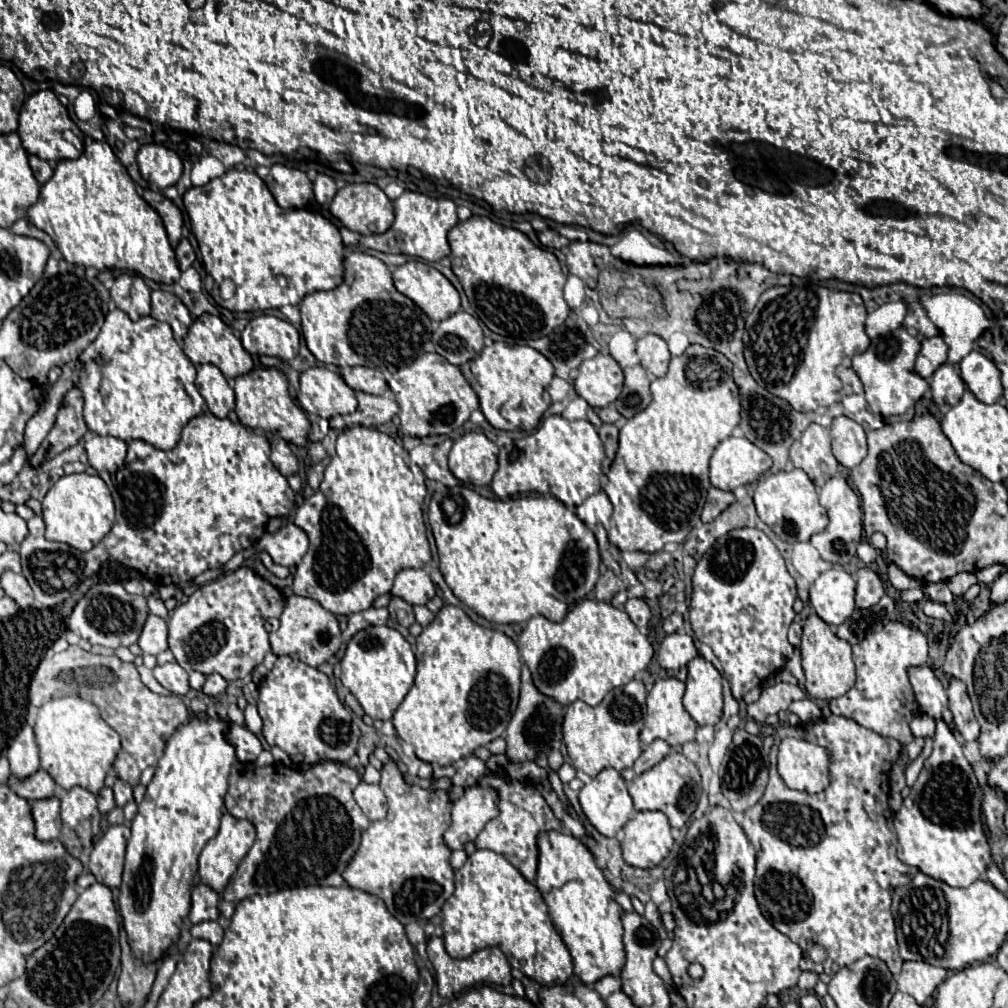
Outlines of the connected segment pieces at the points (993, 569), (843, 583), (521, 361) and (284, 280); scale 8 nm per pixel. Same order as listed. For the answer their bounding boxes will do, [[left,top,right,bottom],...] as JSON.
[[976,566,1004,584],[810,568,856,626],[460,342,554,432],[184,170,344,312]]

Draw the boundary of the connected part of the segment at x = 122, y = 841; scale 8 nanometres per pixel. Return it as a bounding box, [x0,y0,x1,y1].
[90,824,130,888]

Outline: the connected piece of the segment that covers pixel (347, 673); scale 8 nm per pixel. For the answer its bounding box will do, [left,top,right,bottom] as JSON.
[342,626,416,720]

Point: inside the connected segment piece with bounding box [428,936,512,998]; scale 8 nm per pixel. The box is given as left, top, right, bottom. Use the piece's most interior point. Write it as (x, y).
(489, 965)

